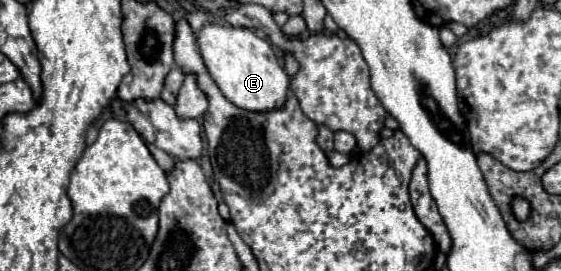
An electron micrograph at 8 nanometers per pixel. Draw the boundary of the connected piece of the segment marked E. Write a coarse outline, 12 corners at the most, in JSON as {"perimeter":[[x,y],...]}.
{"perimeter":[[208,23],[210,77],[250,111],[282,105],[290,79],[266,39]]}

